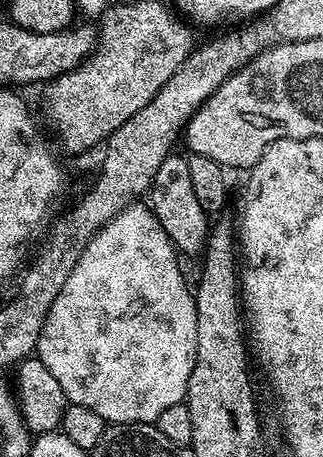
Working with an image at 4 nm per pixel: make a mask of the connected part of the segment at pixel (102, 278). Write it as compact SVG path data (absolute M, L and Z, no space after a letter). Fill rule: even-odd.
M134 201L127 205L119 215L112 217L88 241L84 253L80 253L80 261L76 261L76 269L72 269L68 281L64 281L64 289L52 301L52 309L48 309L48 317L44 321L44 329L40 329L40 341L36 358L48 365L52 377L64 389L67 400L76 405L84 405L84 409L92 409L107 424L115 423L153 423L157 424L160 413L171 405L183 402L188 389L188 377L192 377L192 365L196 365L196 305L191 284L186 284L182 276L182 267L178 264L179 252L175 251L168 233L156 221L153 211L142 201Z

